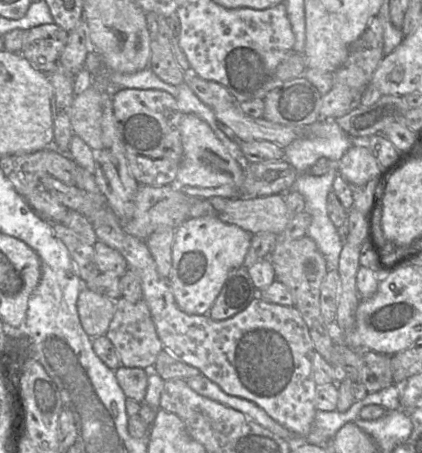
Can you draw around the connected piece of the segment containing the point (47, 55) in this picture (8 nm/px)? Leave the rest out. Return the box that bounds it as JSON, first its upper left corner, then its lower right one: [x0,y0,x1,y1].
[21,23,68,73]

